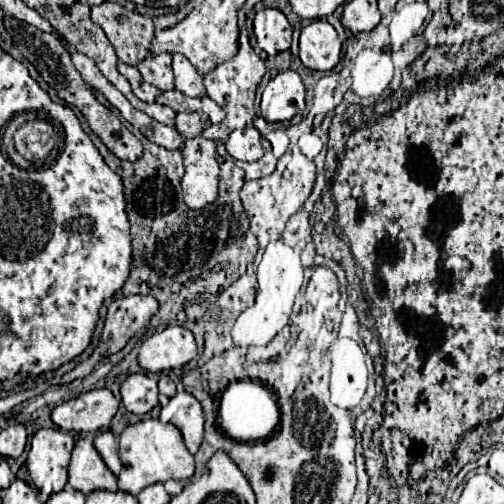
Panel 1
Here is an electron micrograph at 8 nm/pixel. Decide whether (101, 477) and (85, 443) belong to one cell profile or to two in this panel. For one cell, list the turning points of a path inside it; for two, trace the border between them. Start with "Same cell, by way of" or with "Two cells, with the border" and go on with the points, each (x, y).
Same cell, by way of (88, 464)

